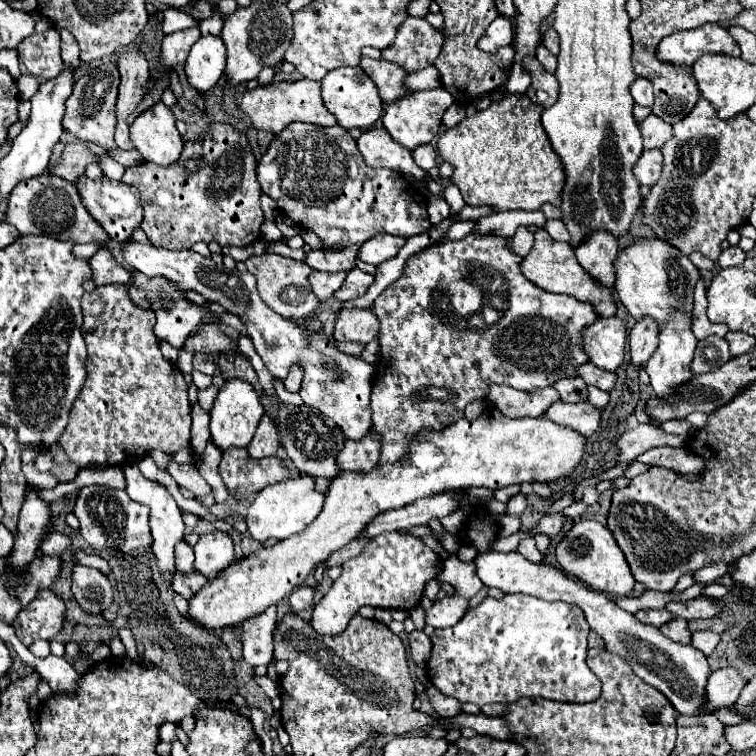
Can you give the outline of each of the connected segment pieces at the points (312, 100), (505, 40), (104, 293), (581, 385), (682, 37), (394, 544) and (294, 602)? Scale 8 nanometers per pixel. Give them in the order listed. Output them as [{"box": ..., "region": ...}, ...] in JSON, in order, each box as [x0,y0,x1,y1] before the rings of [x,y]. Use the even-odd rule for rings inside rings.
[{"box":[237,81,337,133],"region":[[[281,81],[281,83],[271,83],[267,87],[255,87],[251,91],[239,93],[237,95],[239,107],[251,117],[251,123],[255,129],[265,129],[271,133],[283,131],[293,121],[305,121],[313,125],[335,125],[337,119],[327,111],[323,99],[321,99],[321,83],[319,81]]]},{"box":[479,17,513,53],"region":[[[497,17],[485,31],[485,35],[479,39],[479,49],[491,53],[499,47],[511,45],[513,41],[513,23],[507,17]]]},{"box":[61,285,191,467],"region":[[[103,285],[103,287],[97,287],[93,293],[85,293],[83,299],[81,299],[81,307],[83,307],[83,337],[85,337],[85,343],[87,343],[87,383],[83,383],[83,389],[79,391],[71,411],[69,411],[69,423],[63,431],[63,437],[61,437],[61,447],[65,449],[65,453],[69,455],[69,459],[77,465],[77,467],[125,467],[127,463],[137,463],[139,459],[143,459],[147,455],[149,449],[161,449],[165,453],[175,453],[183,447],[189,447],[191,445],[191,405],[189,405],[189,399],[187,399],[187,383],[181,375],[181,371],[175,367],[175,363],[167,361],[163,355],[161,355],[161,349],[159,349],[159,341],[153,333],[153,325],[155,325],[155,313],[153,311],[145,311],[145,309],[137,309],[131,299],[129,299],[129,293],[127,293],[127,287],[125,285]]]},{"box":[553,377,587,403],"region":[[[581,377],[575,379],[563,379],[559,383],[553,383],[553,387],[559,391],[559,399],[563,403],[579,403],[587,401],[587,385]]]},{"box":[655,23,741,67],"region":[[[715,23],[667,35],[655,49],[655,57],[661,63],[671,63],[675,67],[691,67],[701,55],[707,53],[729,57],[741,55],[739,45],[729,35],[729,31]]]},{"box":[311,531,441,635],"region":[[[395,531],[379,535],[379,539],[367,543],[359,557],[343,563],[341,577],[333,583],[333,587],[319,601],[319,605],[315,605],[311,623],[321,635],[339,635],[347,627],[349,619],[365,605],[411,611],[421,601],[425,585],[435,579],[441,569],[441,557],[433,549],[429,549],[419,537],[401,535]]]},{"box":[289,585,313,613],"region":[[[307,585],[297,587],[291,593],[289,603],[291,603],[291,611],[293,613],[301,613],[305,609],[311,609],[313,607],[313,587],[307,587]]]}]

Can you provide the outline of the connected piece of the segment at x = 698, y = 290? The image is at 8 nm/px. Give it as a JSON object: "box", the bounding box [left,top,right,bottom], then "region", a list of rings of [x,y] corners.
{"box":[691,279,727,339],"region":[[[699,279],[695,285],[695,311],[693,311],[693,327],[691,331],[695,333],[697,339],[705,339],[709,335],[727,335],[727,327],[719,323],[711,323],[707,319],[707,299],[705,299],[705,281]]]}

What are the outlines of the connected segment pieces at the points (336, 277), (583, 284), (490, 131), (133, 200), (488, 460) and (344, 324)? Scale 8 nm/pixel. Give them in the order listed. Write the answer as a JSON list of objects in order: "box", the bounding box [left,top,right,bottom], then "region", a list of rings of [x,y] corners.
[{"box":[309,271,345,301],"region":[[[313,271],[309,275],[309,283],[313,287],[313,293],[317,295],[319,301],[327,301],[329,297],[333,297],[333,293],[343,285],[345,281],[345,273],[319,273]]]},{"box":[521,228,617,317],"region":[[[544,228],[538,229],[534,233],[533,249],[521,261],[521,273],[533,285],[537,285],[537,287],[541,287],[545,291],[551,291],[551,293],[567,293],[567,295],[575,297],[577,301],[591,303],[595,307],[595,311],[599,313],[599,317],[613,317],[615,315],[615,309],[617,307],[615,307],[615,301],[611,297],[611,289],[599,287],[599,283],[595,283],[595,279],[591,279],[587,275],[587,271],[583,271],[583,267],[577,263],[574,249],[571,249],[570,244],[555,243]]]},{"box":[439,95,563,211],"region":[[[507,95],[501,103],[491,103],[487,109],[475,111],[475,115],[465,117],[457,127],[447,129],[439,137],[439,155],[443,157],[443,161],[453,165],[451,181],[459,187],[467,205],[487,205],[493,211],[537,211],[543,203],[561,203],[563,165],[559,163],[559,157],[555,157],[553,147],[547,143],[547,135],[541,127],[541,111],[543,109],[539,105],[533,105],[527,95]]]},{"box":[77,177,143,245],"region":[[[81,177],[77,189],[79,189],[81,201],[83,201],[85,209],[89,211],[89,215],[109,233],[109,237],[113,241],[119,241],[121,245],[129,243],[131,237],[133,237],[133,231],[143,221],[143,209],[141,209],[141,203],[139,203],[139,191],[135,191],[135,187],[127,187],[125,183],[113,181],[113,179],[107,179],[107,177],[103,177],[101,181],[91,181],[87,177]]]},{"box":[189,407,587,629],"region":[[[487,407],[475,421],[463,417],[459,423],[447,427],[447,431],[423,431],[411,443],[407,459],[387,467],[375,467],[371,475],[337,475],[323,511],[311,527],[269,549],[261,547],[239,563],[231,563],[189,601],[189,615],[209,629],[239,625],[243,619],[251,619],[287,597],[331,551],[353,541],[379,511],[403,507],[415,499],[451,489],[501,489],[535,481],[549,485],[575,471],[585,447],[587,437],[571,427],[553,423],[547,417],[509,419],[495,411],[495,407]]]},{"box":[333,309,379,343],"region":[[[343,309],[337,317],[333,339],[371,343],[379,333],[379,319],[371,309]]]}]

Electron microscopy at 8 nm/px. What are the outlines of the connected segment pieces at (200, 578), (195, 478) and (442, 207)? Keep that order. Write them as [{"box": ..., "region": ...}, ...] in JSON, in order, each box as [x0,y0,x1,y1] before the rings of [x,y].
[{"box":[173,571,207,601],"region":[[[197,571],[191,573],[191,575],[175,573],[175,577],[173,577],[173,589],[175,589],[175,593],[179,593],[185,601],[189,601],[191,595],[195,595],[205,583],[207,583],[207,577],[205,577],[205,575],[199,575]]]},{"box":[167,459,211,497],"region":[[[171,459],[169,465],[167,465],[167,473],[169,473],[181,487],[193,491],[193,493],[199,495],[199,497],[211,493],[209,483],[199,475],[199,471],[197,471],[195,465],[181,465],[181,463],[175,463],[175,461]]]},{"box":[429,195,449,227],"region":[[[431,195],[429,197],[429,223],[431,223],[431,227],[437,227],[447,217],[449,217],[449,205],[447,205],[447,201],[443,197]]]}]

